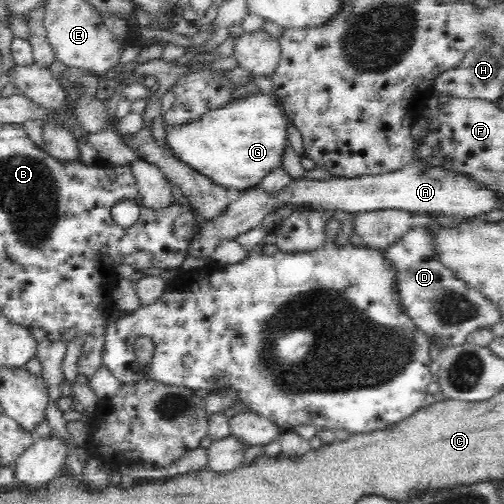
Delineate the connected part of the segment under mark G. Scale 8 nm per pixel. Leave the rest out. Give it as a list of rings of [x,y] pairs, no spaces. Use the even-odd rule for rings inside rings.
[[[254,91],[248,96],[236,99],[219,109],[205,112],[198,122],[190,122],[184,126],[166,128],[165,140],[178,159],[190,168],[211,178],[216,184],[239,194],[246,189],[257,188],[261,180],[274,169],[281,168],[285,148],[290,147],[288,141],[288,117],[283,107],[268,94]]]

